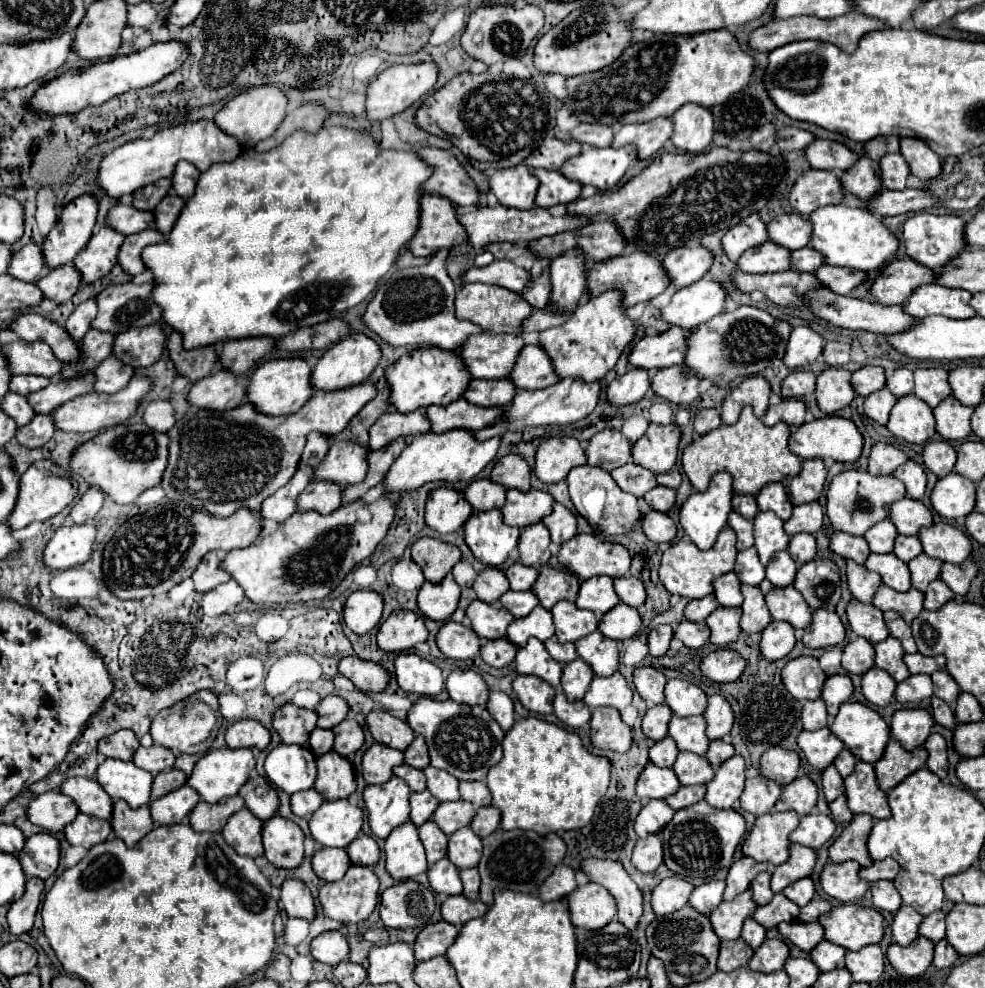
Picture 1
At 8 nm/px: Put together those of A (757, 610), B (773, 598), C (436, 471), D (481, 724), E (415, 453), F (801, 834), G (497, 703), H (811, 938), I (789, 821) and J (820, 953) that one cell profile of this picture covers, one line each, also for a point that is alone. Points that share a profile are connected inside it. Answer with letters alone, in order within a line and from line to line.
A
B
C E
D
F
G
H
I
J

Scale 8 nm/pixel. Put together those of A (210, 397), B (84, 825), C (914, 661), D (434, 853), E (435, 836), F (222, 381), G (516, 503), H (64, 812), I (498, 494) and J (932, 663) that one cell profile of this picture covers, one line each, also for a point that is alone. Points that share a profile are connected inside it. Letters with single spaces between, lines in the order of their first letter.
A F
B
C J
D E
G
H
I

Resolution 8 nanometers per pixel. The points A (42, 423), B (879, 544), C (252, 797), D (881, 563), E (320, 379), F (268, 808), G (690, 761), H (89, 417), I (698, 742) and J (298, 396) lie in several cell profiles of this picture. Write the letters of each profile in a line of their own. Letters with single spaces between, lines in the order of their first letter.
A
B
C F
D
E
G
H
I
J

